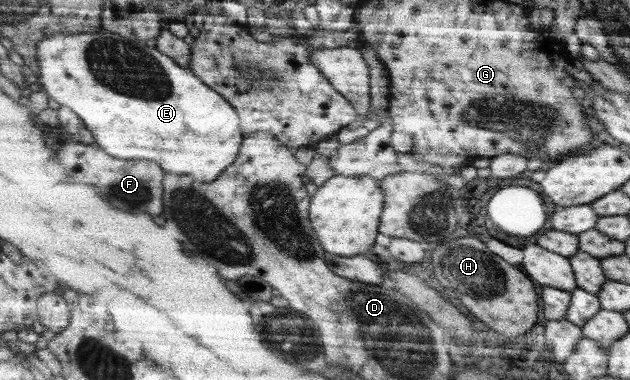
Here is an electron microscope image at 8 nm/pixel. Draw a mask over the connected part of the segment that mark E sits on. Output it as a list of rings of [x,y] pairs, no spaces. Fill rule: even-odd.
[[[100,28],[92,34],[48,36],[42,38],[37,49],[38,75],[49,99],[72,109],[108,155],[116,159],[150,159],[165,173],[186,173],[198,181],[214,181],[236,162],[245,141],[237,110],[189,68],[183,68],[156,47]]]

